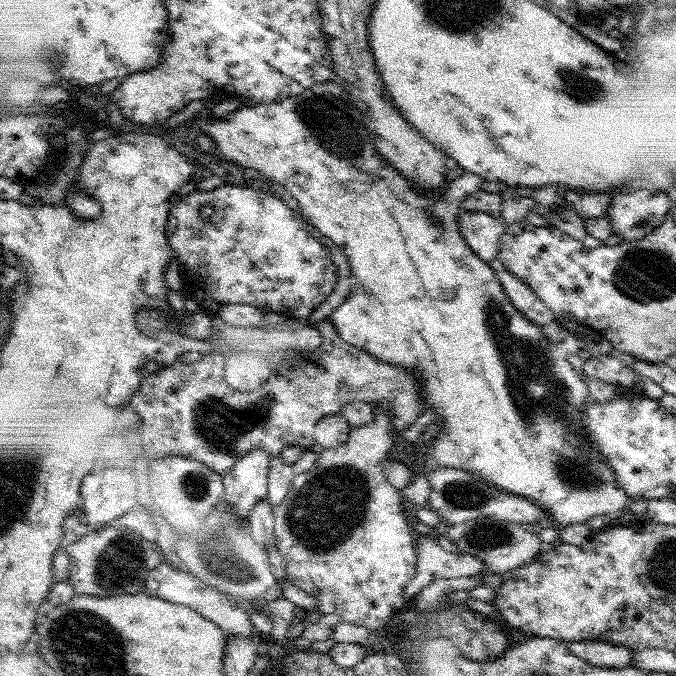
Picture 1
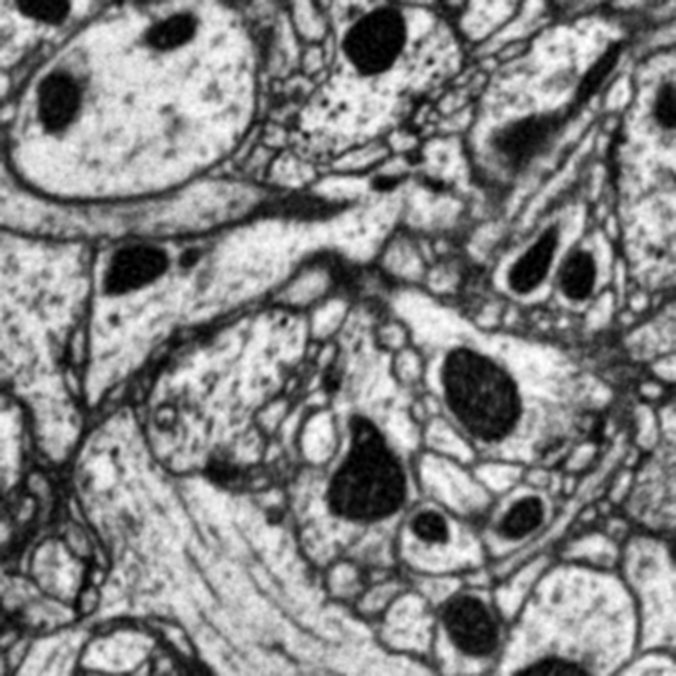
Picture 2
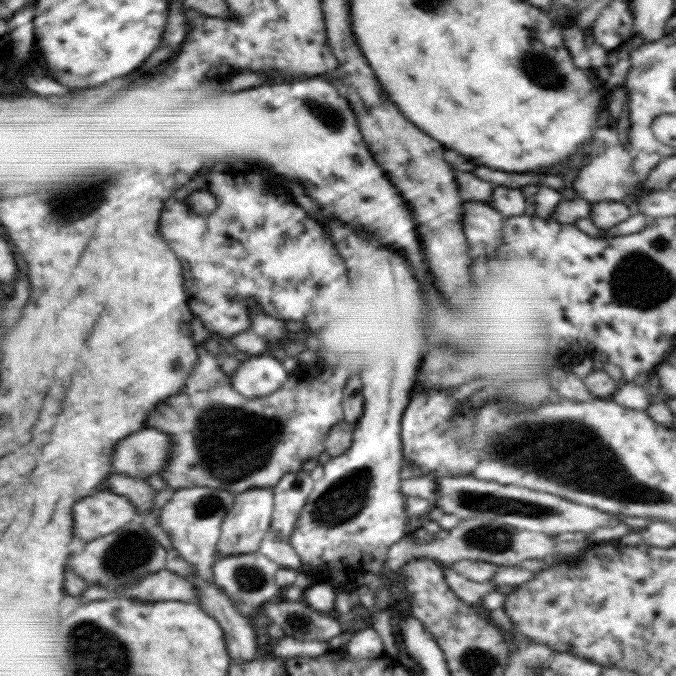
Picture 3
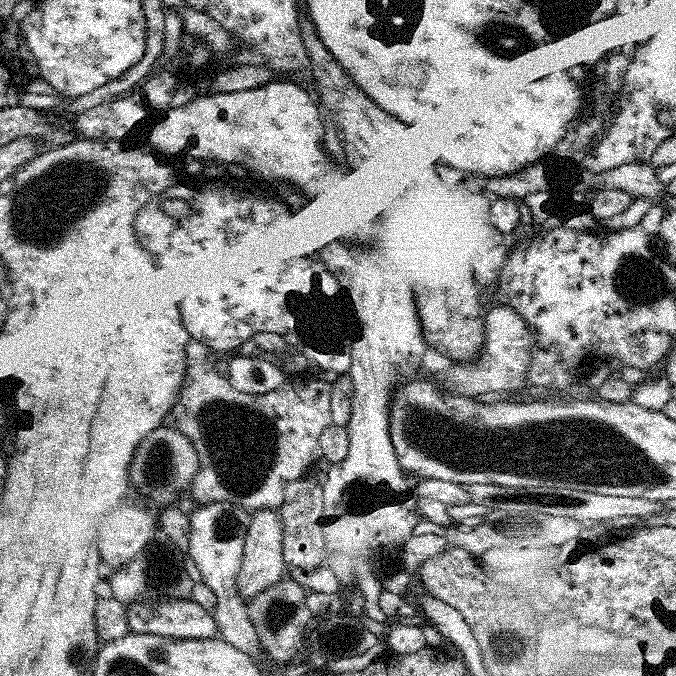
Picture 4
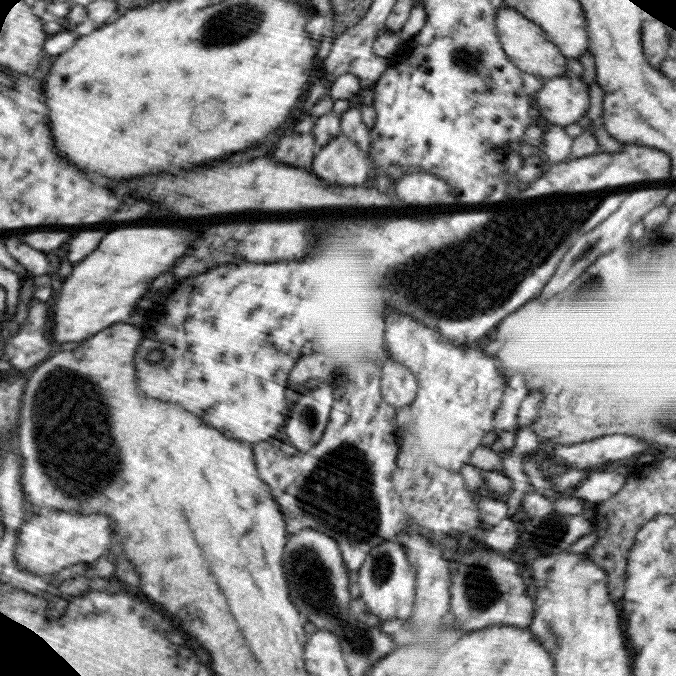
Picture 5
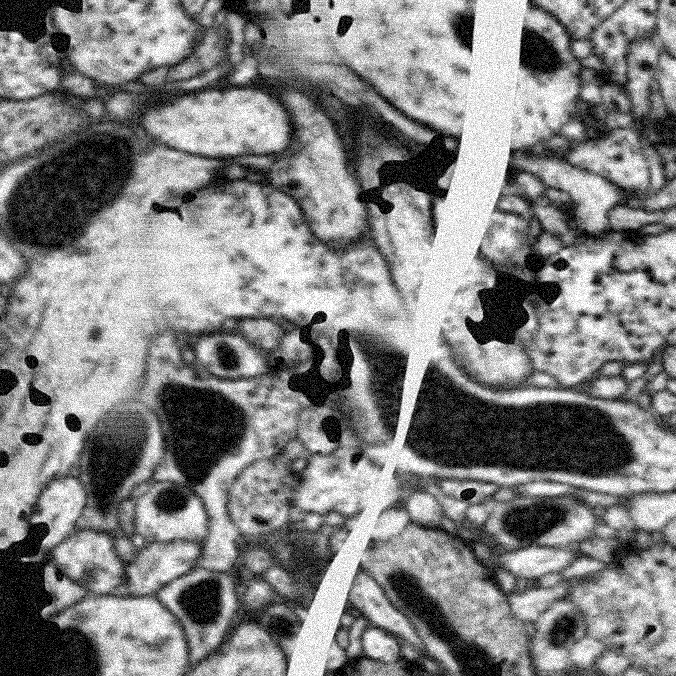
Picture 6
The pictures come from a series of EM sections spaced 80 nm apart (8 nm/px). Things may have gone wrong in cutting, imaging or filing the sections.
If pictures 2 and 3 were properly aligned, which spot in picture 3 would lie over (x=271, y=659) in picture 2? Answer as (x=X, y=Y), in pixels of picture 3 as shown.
(x=38, y=411)

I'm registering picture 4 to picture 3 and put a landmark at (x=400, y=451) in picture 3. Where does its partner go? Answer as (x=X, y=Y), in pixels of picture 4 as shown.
(x=399, y=457)

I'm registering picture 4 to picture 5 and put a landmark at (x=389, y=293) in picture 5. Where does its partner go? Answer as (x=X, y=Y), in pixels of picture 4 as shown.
(x=377, y=387)

